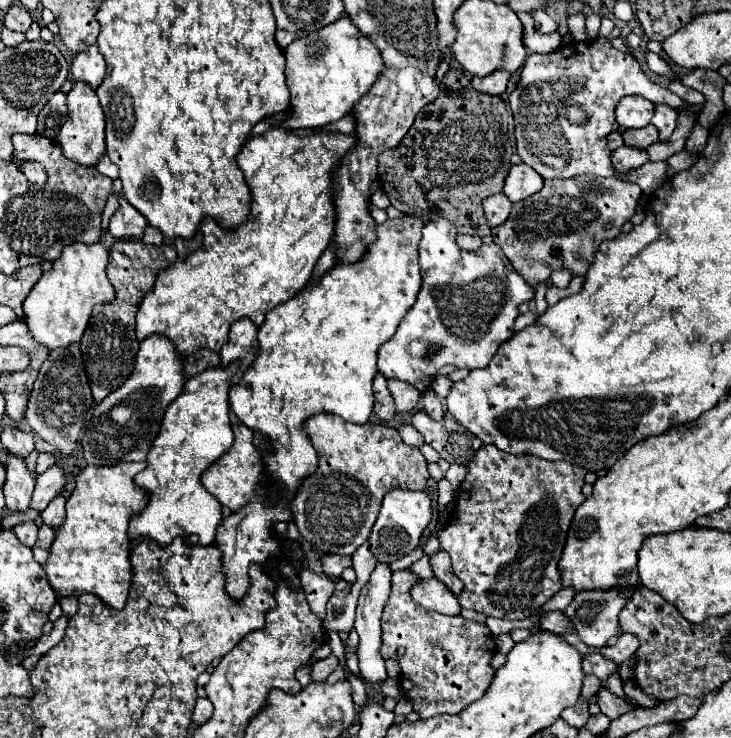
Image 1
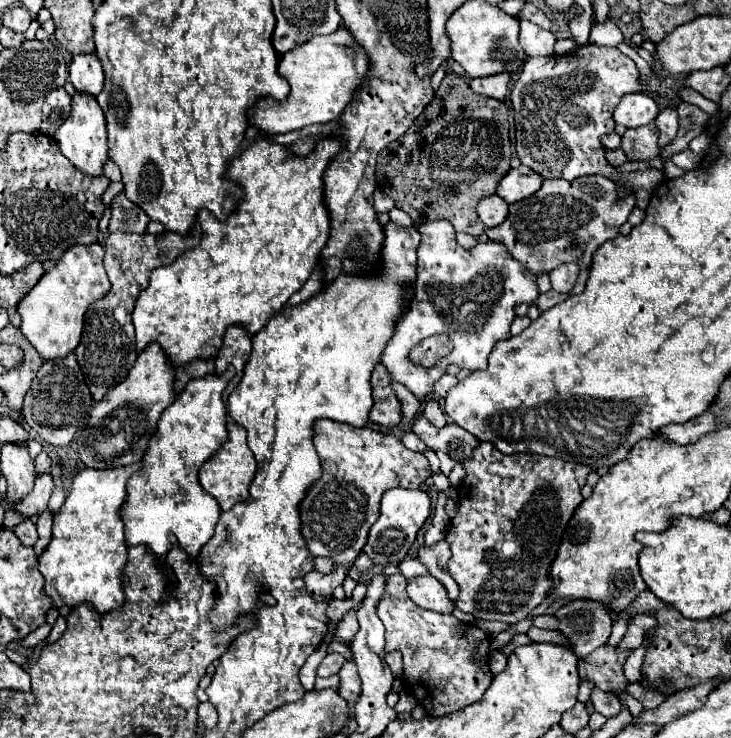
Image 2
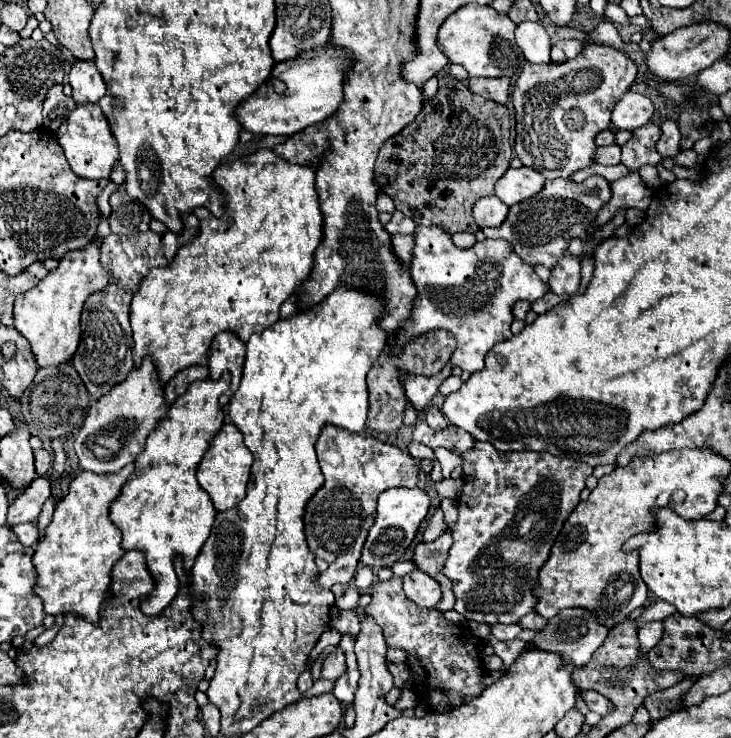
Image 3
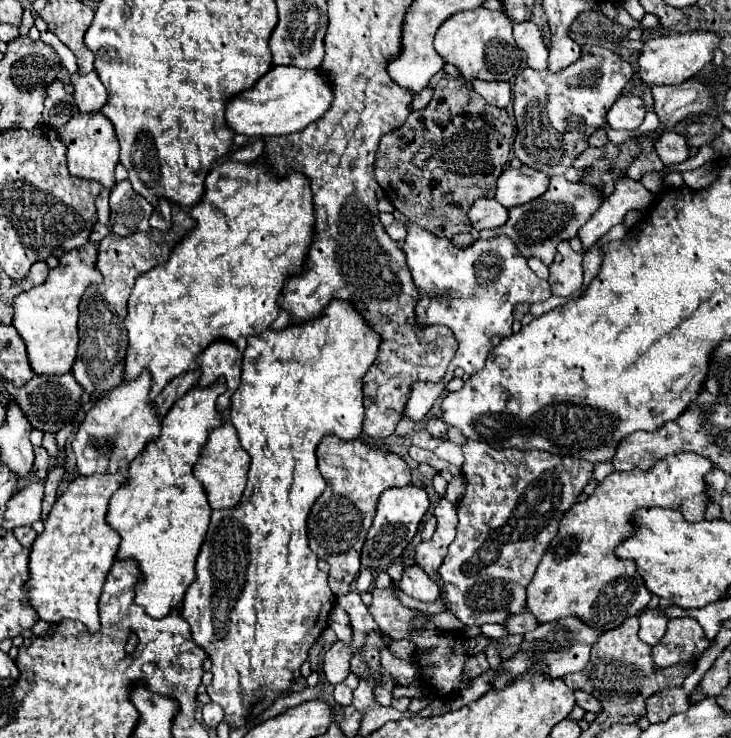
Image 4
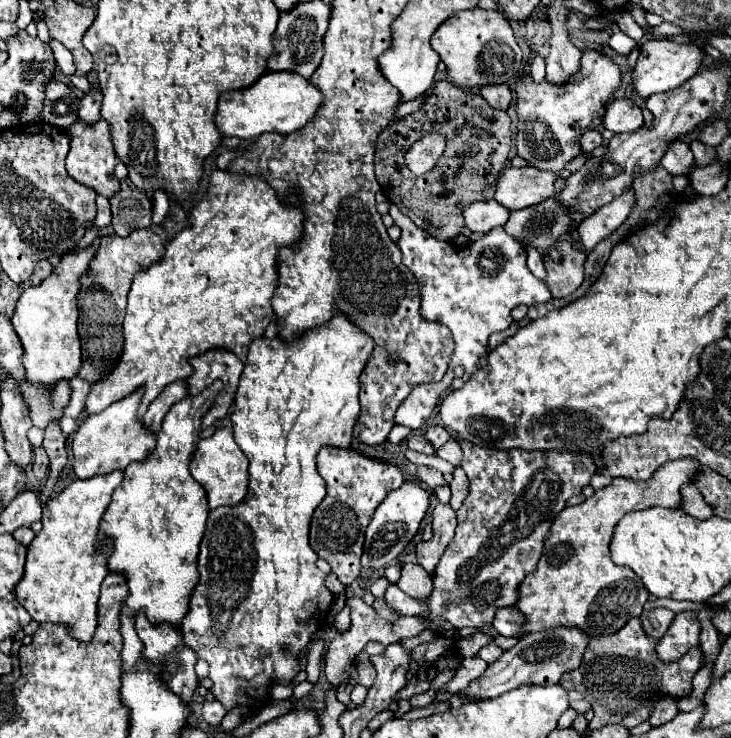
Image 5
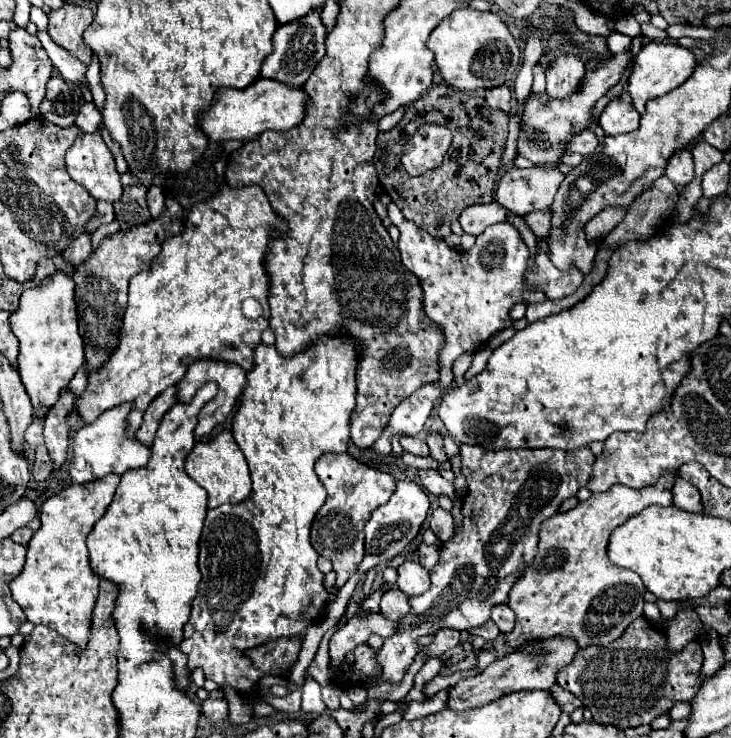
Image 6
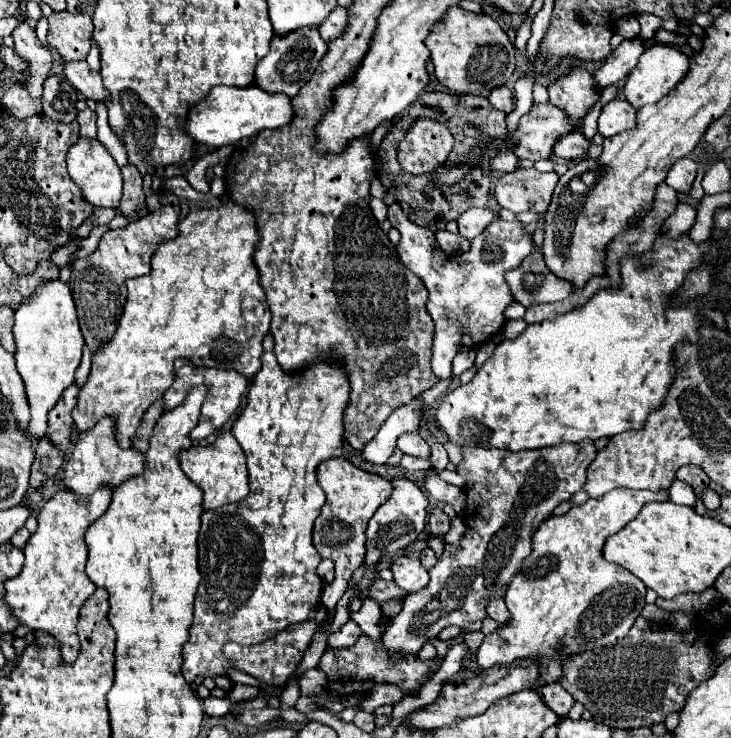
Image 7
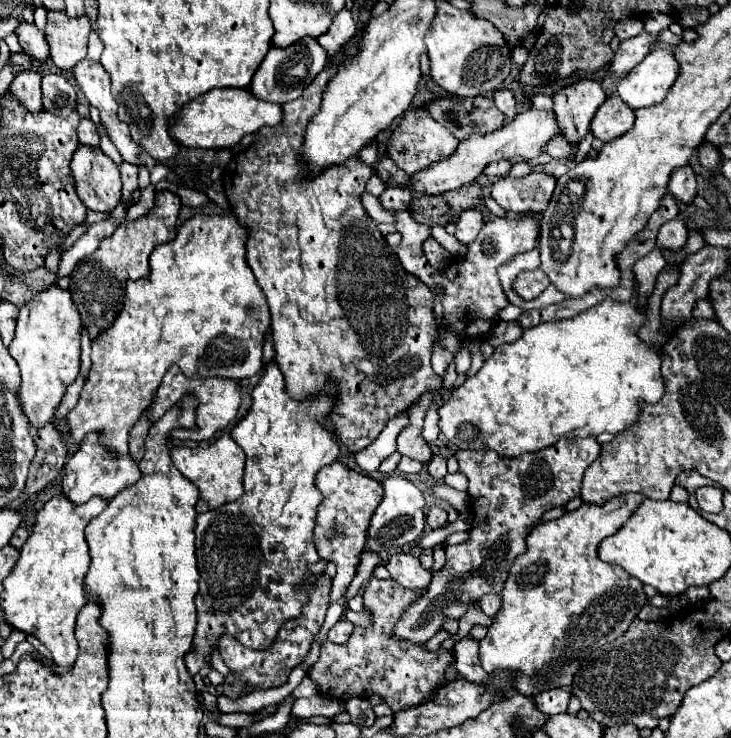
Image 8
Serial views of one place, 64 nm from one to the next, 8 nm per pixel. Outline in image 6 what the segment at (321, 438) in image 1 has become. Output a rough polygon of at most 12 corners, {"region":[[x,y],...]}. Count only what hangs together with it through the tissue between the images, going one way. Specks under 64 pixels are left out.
{"region":[[324,454],[328,498],[312,546],[334,564],[330,602],[358,570],[364,524],[396,480],[352,456]]}

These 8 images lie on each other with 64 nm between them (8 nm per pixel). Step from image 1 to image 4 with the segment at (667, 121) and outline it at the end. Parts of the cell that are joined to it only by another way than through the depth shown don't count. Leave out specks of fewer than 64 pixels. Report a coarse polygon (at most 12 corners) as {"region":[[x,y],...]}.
{"region":[[664,132],[656,144],[664,166],[680,164],[690,156],[686,140]]}

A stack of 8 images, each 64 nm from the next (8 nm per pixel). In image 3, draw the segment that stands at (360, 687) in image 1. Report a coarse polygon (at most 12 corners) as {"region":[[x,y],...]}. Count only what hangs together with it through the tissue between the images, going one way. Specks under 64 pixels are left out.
{"region":[[356,654],[346,656],[348,670],[332,694],[348,708],[358,688]]}

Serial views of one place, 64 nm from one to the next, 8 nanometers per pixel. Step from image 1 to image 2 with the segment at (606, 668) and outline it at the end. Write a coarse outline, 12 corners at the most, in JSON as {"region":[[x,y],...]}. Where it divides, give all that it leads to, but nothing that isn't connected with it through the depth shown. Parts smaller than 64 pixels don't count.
{"region":[[604,644],[578,662],[580,680],[626,692],[624,662],[630,652]]}

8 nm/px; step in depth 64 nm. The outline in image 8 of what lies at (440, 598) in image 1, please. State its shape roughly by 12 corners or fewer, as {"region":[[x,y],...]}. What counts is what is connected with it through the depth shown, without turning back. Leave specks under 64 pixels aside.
{"region":[[412,554],[390,556],[386,570],[404,588],[424,588],[432,574]]}

